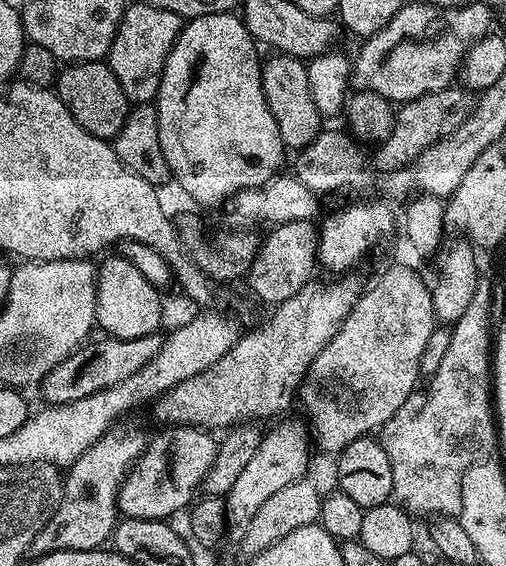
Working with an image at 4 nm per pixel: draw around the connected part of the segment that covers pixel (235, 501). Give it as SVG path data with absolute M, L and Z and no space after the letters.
M284 422L261 437L253 459L242 468L241 475L234 480L230 492L224 496L227 508L225 521L231 529L233 527L236 532L242 532L274 492L286 488L288 484L301 481L307 475L305 472L308 468L310 434L303 425L301 426L296 422Z

